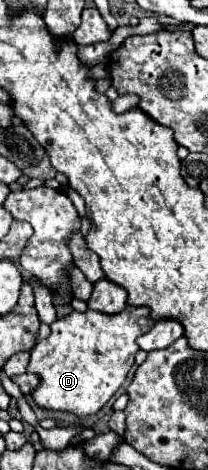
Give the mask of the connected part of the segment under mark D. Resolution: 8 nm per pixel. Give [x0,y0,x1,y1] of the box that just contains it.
[28,306,154,416]

